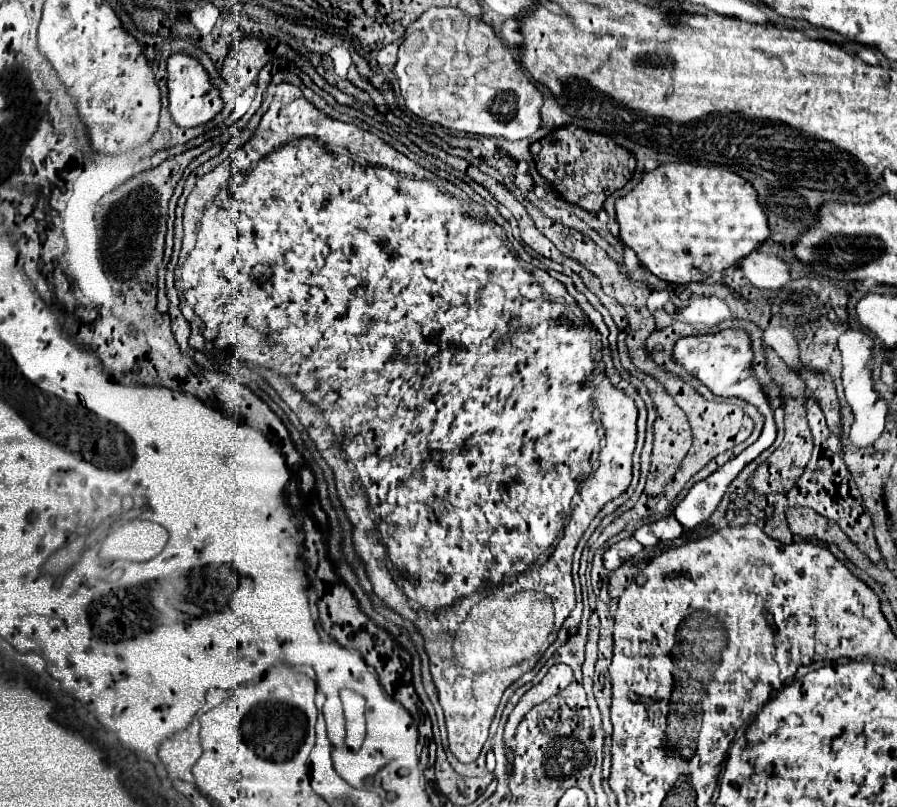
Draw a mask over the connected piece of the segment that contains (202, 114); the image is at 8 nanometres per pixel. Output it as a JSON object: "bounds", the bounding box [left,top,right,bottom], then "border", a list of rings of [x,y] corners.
{"bounds":[167,53,223,129],"border":[[[185,53],[171,55],[171,59],[167,61],[167,87],[169,87],[169,113],[175,125],[181,129],[205,125],[223,109],[219,91],[211,85],[203,65]]]}

